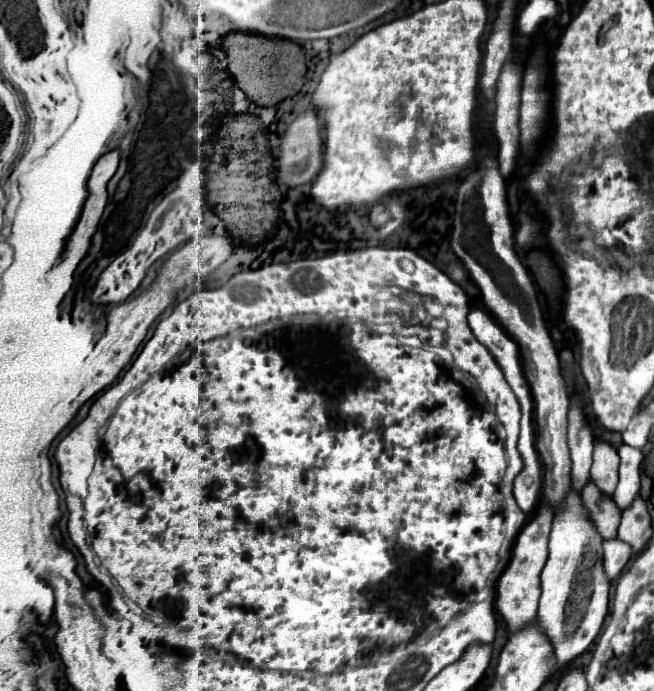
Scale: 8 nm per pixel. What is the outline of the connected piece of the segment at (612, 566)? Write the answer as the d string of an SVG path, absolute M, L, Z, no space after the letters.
M613 537L603 543L603 551L605 551L605 571L607 571L609 579L617 579L623 573L623 569L627 567L627 563L631 561L633 547L629 543Z

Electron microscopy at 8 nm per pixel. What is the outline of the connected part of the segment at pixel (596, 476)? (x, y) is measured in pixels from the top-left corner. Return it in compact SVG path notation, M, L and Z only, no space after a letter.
M597 439L595 451L593 451L593 467L591 467L591 479L601 487L603 493L613 493L617 487L619 477L619 455L617 449L609 443Z

